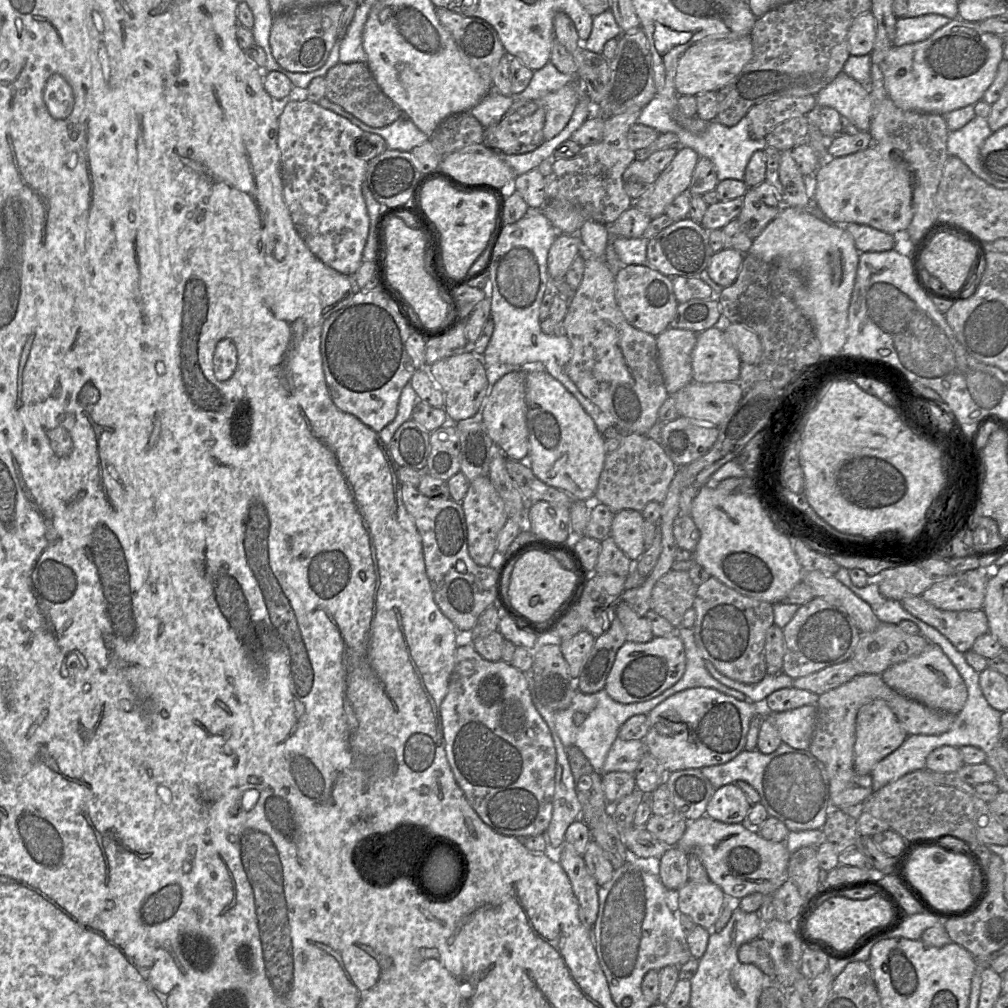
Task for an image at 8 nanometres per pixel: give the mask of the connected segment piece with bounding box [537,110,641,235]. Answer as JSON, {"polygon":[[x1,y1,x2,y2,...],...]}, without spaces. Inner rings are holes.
{"polygon":[[641,110,624,112,605,118,603,139,587,145,572,158,553,158,540,163,537,169,545,177,545,202,541,212,558,233,578,234,586,221,606,226,633,205,633,200,624,188,622,176,627,167,637,158,627,141,630,127,637,123]]}

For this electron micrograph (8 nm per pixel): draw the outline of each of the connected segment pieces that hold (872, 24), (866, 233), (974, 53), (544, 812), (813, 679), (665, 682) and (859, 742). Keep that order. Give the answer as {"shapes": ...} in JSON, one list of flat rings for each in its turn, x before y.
{"shapes":[[[869,11,858,16,852,23,848,33,848,49,850,55,870,55,876,38,876,21]],[[850,223,844,226,854,240,857,250,882,252,894,249,895,236,867,225]],[[955,18,926,40,894,46,883,63,885,87,903,110,945,115,982,100,1004,58,1003,50,1000,36,982,31,978,23]],[[472,644,461,645,456,649,455,665,450,677,447,693,440,705,440,715,446,758,454,778,458,786,464,792,467,801,483,822,490,826,495,832,506,836,528,838,530,836,543,834,547,830,553,815,556,748,547,723,535,708,525,674,512,666,511,663,506,663,503,660,491,662,484,659,475,650]],[[850,659,826,667,808,676,796,678,793,687,822,695,850,681,858,675]],[[674,633,654,637,646,643,626,641,618,650,612,669,607,677,605,690,609,696,624,704,650,700,676,684,686,669,684,644]],[[874,700,862,706,856,718,854,769,858,775,869,775,878,762,899,748,908,733,883,700]]]}

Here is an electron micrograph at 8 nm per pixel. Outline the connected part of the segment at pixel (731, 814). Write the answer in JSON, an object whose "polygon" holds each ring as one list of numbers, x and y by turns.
{"polygon":[[727,784,715,791,705,815,722,823,743,823,751,807,748,797,736,784]]}

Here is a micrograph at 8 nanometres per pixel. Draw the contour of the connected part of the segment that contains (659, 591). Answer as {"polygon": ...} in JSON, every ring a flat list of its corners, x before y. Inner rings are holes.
{"polygon":[[670,570,654,585,651,594,651,610,667,619,674,628,681,627,685,612,693,607,698,586,691,580,688,571]]}

